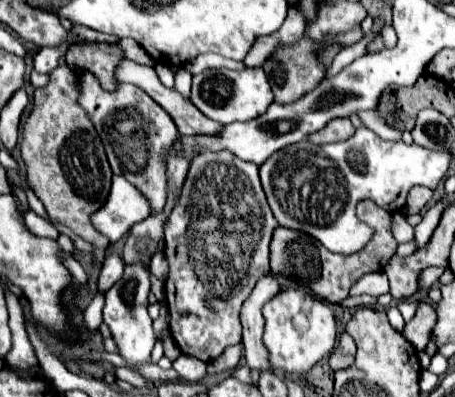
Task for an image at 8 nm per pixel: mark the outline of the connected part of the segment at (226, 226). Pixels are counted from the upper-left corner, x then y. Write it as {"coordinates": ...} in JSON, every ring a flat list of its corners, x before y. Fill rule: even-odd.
{"coordinates":[[201,149,193,157,189,173,187,173,185,183,183,183,181,193,179,193,179,201,173,207,173,211,171,211,169,219,167,219,167,225,165,225,165,257,169,261,169,275,165,279,165,301,167,301,169,313,171,313,171,325,169,325,169,329,171,329,171,335,173,335,177,347,181,349,183,355,191,355,191,357,195,357,199,361,209,363,209,361,213,361,217,357,207,357,207,355,221,355,221,351,225,351,225,347,241,341,239,309,241,309,243,301,249,297,249,291,253,289,253,285,257,283,257,279,261,279,261,275,269,273,269,243,271,243,273,229,277,229,277,227,279,227,279,223,277,223,277,219,273,217,273,213,271,213,269,205,267,205,267,199,265,199,265,193,263,193,263,187,261,187,261,181,259,181,259,167,255,163,247,163,247,161,235,157,231,151,209,151,209,149],[205,301,209,301,215,311,205,309]]}

